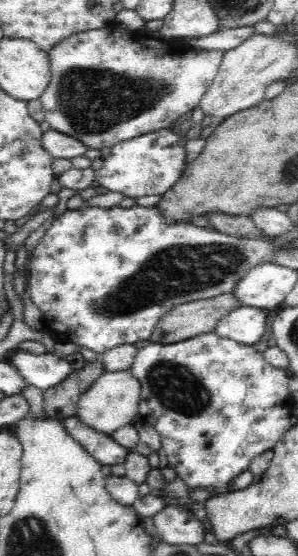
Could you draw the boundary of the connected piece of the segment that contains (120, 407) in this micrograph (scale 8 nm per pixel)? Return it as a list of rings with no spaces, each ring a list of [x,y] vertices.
[[[130,368],[112,372],[105,371],[85,393],[81,393],[76,415],[89,427],[101,433],[113,433],[120,427],[132,423],[132,419],[138,414],[141,390],[140,381],[132,374]]]

